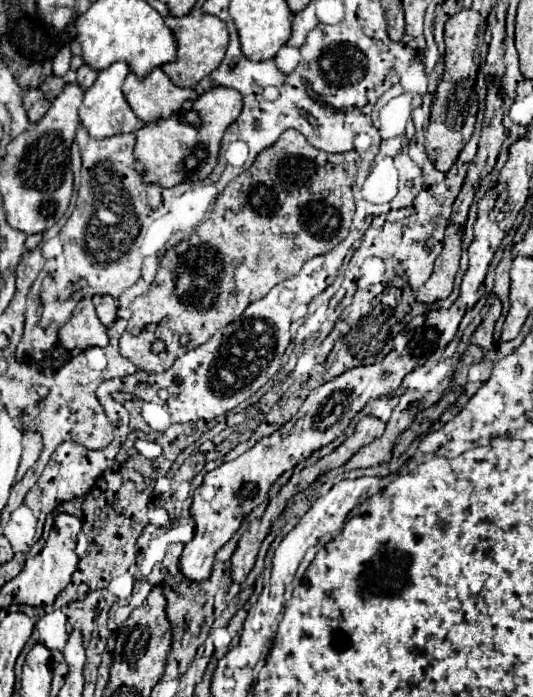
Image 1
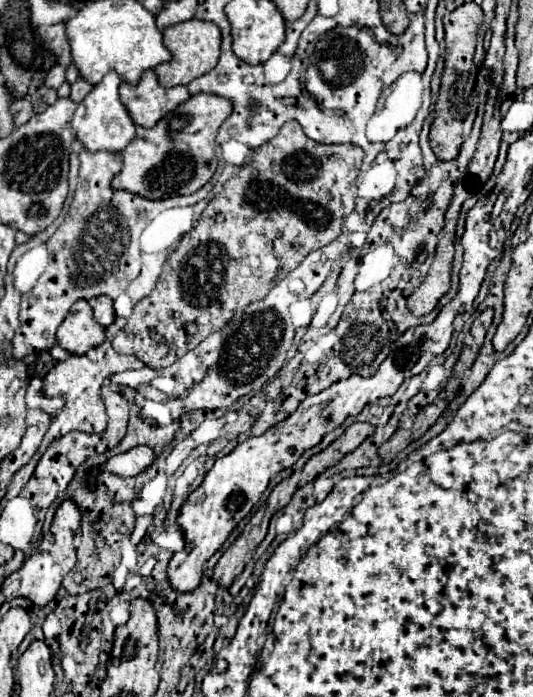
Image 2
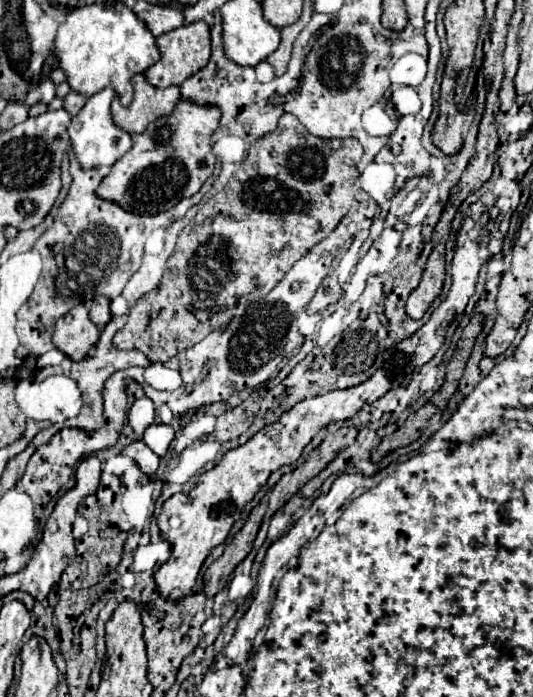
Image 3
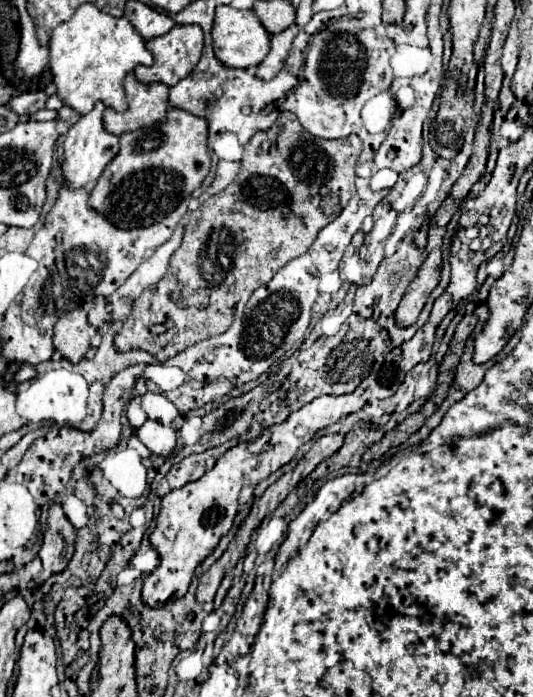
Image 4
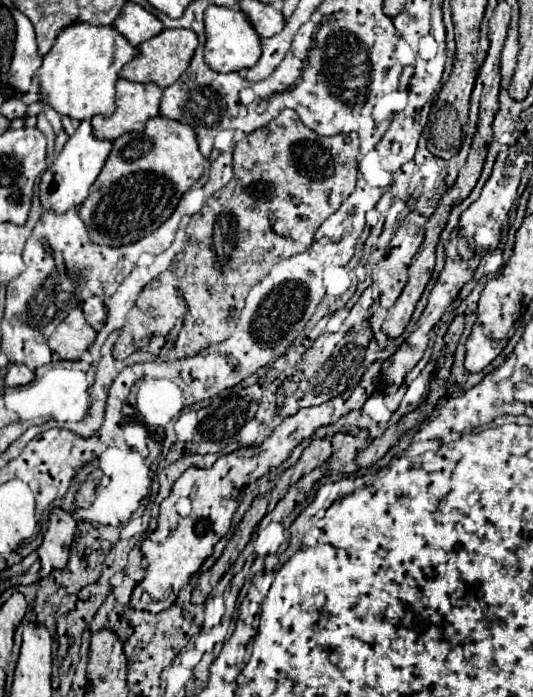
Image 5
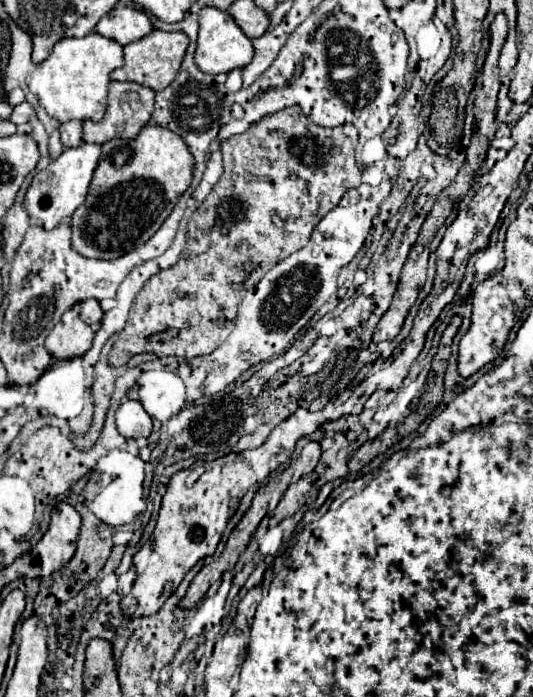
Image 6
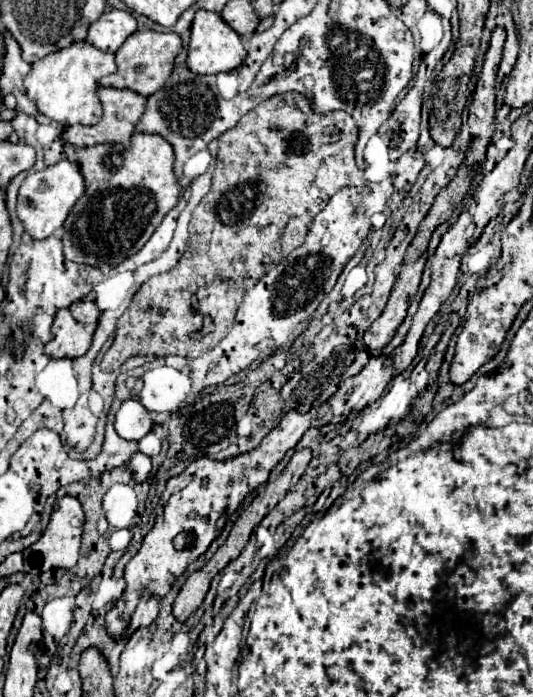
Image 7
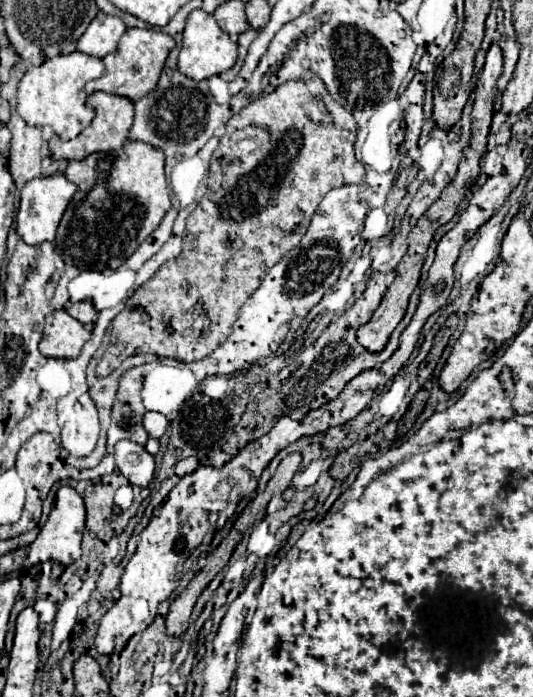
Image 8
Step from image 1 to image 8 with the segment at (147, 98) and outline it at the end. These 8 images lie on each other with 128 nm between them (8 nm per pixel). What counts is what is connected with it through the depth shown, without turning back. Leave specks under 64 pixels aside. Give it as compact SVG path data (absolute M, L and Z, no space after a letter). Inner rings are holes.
M94 92L88 96L88 106L94 108L96 116L90 122L88 128L84 128L76 138L62 142L58 136L52 136L48 140L48 148L50 148L50 156L54 160L80 160L86 158L88 154L94 152L118 152L120 146L126 142L128 138L128 130L132 126L132 118L134 118L134 104L128 98L122 96L114 96L114 94L106 94L106 92Z

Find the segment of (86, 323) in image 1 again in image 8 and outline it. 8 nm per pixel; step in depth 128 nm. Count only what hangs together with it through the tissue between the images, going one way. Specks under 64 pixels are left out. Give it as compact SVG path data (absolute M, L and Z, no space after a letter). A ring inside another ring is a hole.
M56 310L46 318L40 352L50 358L76 358L88 338L90 332L80 322L66 310Z

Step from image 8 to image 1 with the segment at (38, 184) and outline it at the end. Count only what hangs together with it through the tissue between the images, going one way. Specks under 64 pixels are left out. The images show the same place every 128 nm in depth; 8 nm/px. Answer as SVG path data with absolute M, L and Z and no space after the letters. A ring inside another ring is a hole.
M114 62L110 68L102 70L90 90L86 90L82 106L78 110L80 122L86 128L90 138L110 138L116 134L128 134L136 132L144 122L136 118L132 108L128 106L124 94L122 94L122 82L128 74L128 64L126 62Z

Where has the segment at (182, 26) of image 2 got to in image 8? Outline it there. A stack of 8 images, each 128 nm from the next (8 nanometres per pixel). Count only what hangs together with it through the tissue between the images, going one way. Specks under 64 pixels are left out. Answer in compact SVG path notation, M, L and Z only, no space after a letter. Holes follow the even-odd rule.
M128 28L124 32L124 36L118 42L118 48L104 56L104 74L96 80L90 80L86 84L86 94L92 92L108 92L108 94L116 94L116 96L124 96L132 102L144 98L144 94L152 92L160 72L164 68L164 60L168 56L168 52L174 48L174 38L160 32L160 30L140 30L140 28Z

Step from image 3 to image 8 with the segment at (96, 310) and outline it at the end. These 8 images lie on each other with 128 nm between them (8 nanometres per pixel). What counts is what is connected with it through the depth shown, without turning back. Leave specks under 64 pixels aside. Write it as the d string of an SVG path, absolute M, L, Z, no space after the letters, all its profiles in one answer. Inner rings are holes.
M82 300L82 302L76 302L76 304L68 304L66 312L72 318L76 318L78 322L82 322L82 324L92 324L96 320L96 314L98 314L90 300Z

